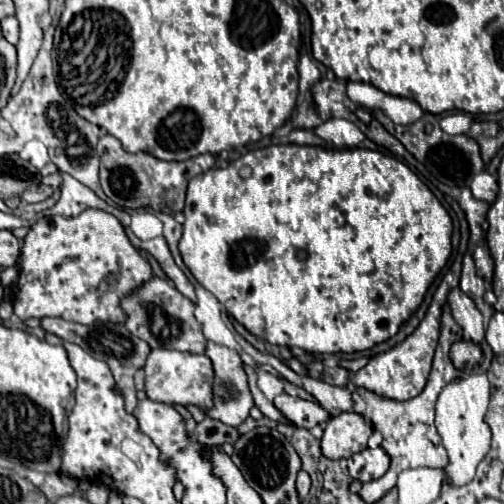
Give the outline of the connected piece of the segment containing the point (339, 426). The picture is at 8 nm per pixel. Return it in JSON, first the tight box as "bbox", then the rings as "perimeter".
{"bbox":[321,411,373,459],"perimeter":[[[355,411],[333,415],[321,437],[321,451],[327,459],[349,459],[367,447],[371,433],[373,429]]]}

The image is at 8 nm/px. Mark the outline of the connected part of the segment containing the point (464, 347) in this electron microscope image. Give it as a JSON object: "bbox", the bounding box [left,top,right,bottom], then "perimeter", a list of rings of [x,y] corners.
{"bbox":[451,341,483,371],"perimeter":[[[457,341],[457,343],[453,343],[451,361],[453,361],[453,365],[459,371],[477,365],[481,361],[481,357],[483,357],[483,353],[481,353],[477,343],[471,343],[471,341]]]}

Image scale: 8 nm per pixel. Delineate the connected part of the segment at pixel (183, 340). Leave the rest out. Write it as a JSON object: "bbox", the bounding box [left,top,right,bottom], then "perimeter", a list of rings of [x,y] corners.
{"bbox":[121,277,205,353],"perimeter":[[[153,277],[149,283],[145,283],[137,293],[125,297],[121,301],[121,307],[129,315],[125,327],[145,343],[149,343],[151,349],[175,349],[183,353],[205,353],[205,339],[201,333],[201,325],[193,315],[195,305],[183,297],[173,283]]]}

